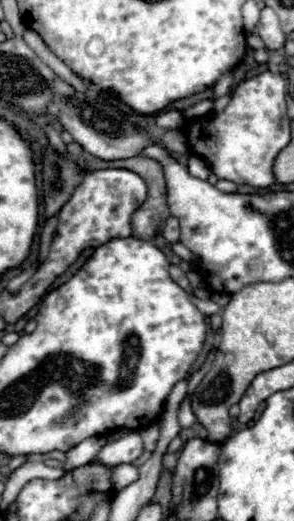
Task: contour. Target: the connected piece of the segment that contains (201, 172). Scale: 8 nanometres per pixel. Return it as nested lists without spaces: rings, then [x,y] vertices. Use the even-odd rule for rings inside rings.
[[[191,156],[191,158],[189,158],[189,174],[195,176],[195,178],[201,178],[201,180],[207,180],[207,176],[209,176],[209,166],[205,164],[203,158]]]

